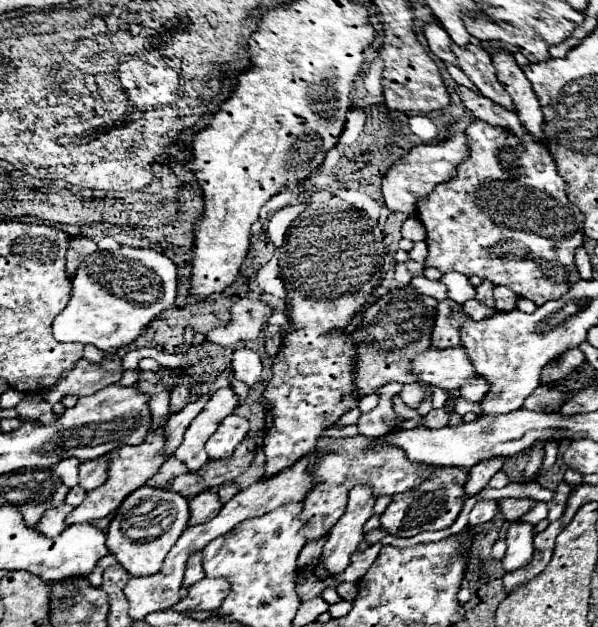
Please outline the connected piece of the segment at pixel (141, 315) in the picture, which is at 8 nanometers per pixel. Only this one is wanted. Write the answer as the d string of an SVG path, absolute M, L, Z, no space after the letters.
M121 247L117 251L95 251L79 265L73 277L69 305L55 317L53 335L57 341L91 343L109 353L133 343L143 329L177 297L177 267L153 249Z

